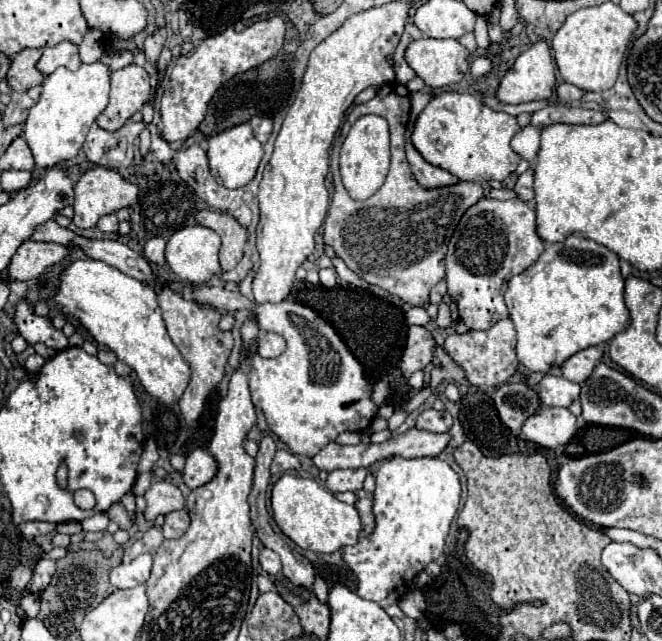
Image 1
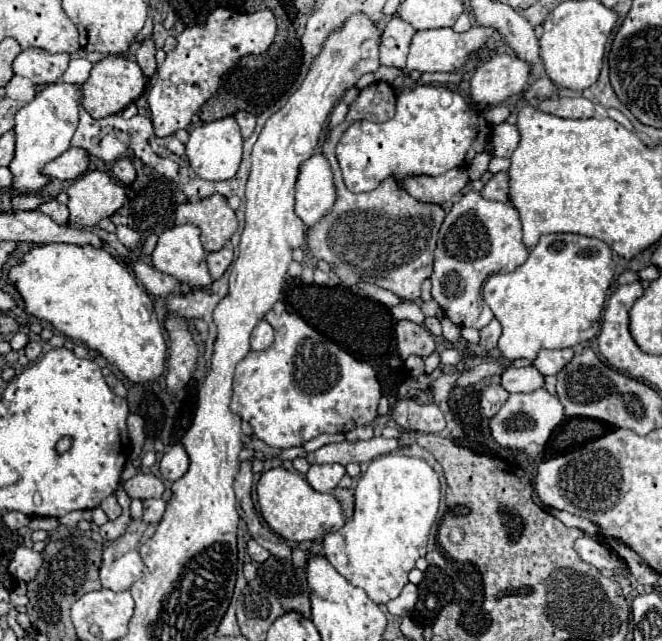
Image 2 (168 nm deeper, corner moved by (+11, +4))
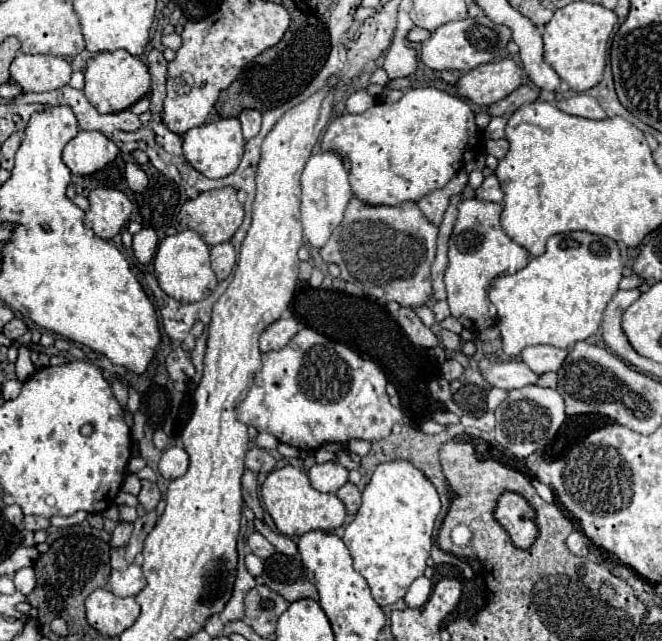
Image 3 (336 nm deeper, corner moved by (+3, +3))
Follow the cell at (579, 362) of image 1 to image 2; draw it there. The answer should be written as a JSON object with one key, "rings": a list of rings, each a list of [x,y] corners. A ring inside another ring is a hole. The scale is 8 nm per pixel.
{"rings":[[[543,349],[537,359],[533,361],[533,365],[543,373],[543,375],[557,375],[571,359],[573,359],[575,351],[573,349],[555,349],[555,351],[547,351]]]}

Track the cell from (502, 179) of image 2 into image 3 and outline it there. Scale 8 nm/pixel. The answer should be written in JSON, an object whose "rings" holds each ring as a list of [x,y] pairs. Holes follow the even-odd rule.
{"rings":[[[495,176],[485,178],[483,184],[475,190],[475,196],[479,200],[487,200],[487,202],[497,202],[497,204],[503,202],[503,194],[501,194],[501,188],[499,188],[499,182]]]}

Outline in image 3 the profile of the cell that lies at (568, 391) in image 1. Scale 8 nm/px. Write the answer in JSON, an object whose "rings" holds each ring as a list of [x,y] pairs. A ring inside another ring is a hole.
{"rings":[[[497,354],[483,356],[479,360],[479,372],[491,386],[503,388],[503,390],[513,390],[513,388],[535,384],[539,378],[525,366],[525,362],[521,360],[501,362]]]}

